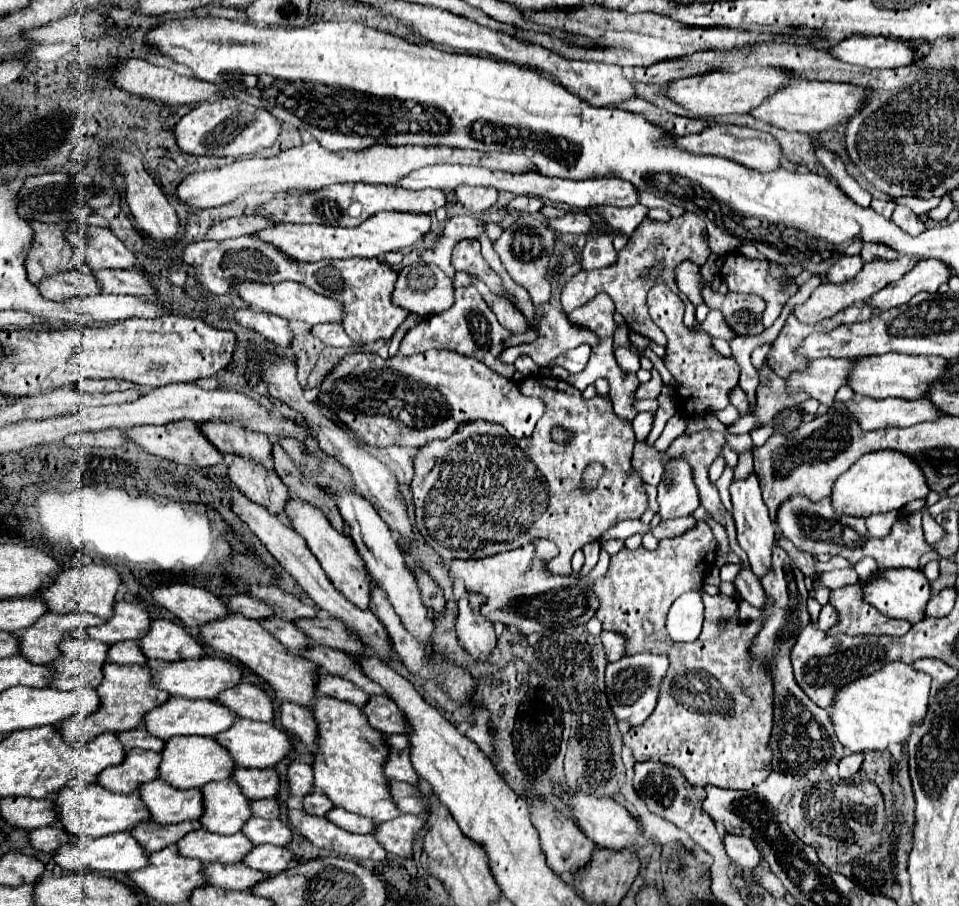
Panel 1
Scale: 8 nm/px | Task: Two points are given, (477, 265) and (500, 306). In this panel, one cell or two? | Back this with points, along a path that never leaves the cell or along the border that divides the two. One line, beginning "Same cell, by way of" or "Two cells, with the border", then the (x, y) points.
Two cells, with the border (470, 275), (476, 275), (478, 278), (481, 278), (487, 285), (489, 285), (489, 287), (493, 291), (499, 292), (501, 293), (501, 295), (505, 295)

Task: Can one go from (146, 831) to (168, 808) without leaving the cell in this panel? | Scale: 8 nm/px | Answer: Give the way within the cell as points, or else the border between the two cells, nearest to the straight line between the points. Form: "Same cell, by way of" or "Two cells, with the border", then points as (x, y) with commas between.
Two cells, with the border (149, 819), (152, 822), (157, 822), (160, 826), (169, 826), (172, 824), (179, 824), (180, 822), (185, 822), (188, 820), (197, 820)

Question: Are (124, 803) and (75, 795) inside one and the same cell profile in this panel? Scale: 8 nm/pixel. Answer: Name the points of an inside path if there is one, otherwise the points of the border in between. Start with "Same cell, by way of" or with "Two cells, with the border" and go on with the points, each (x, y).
Same cell, by way of (107, 809)

